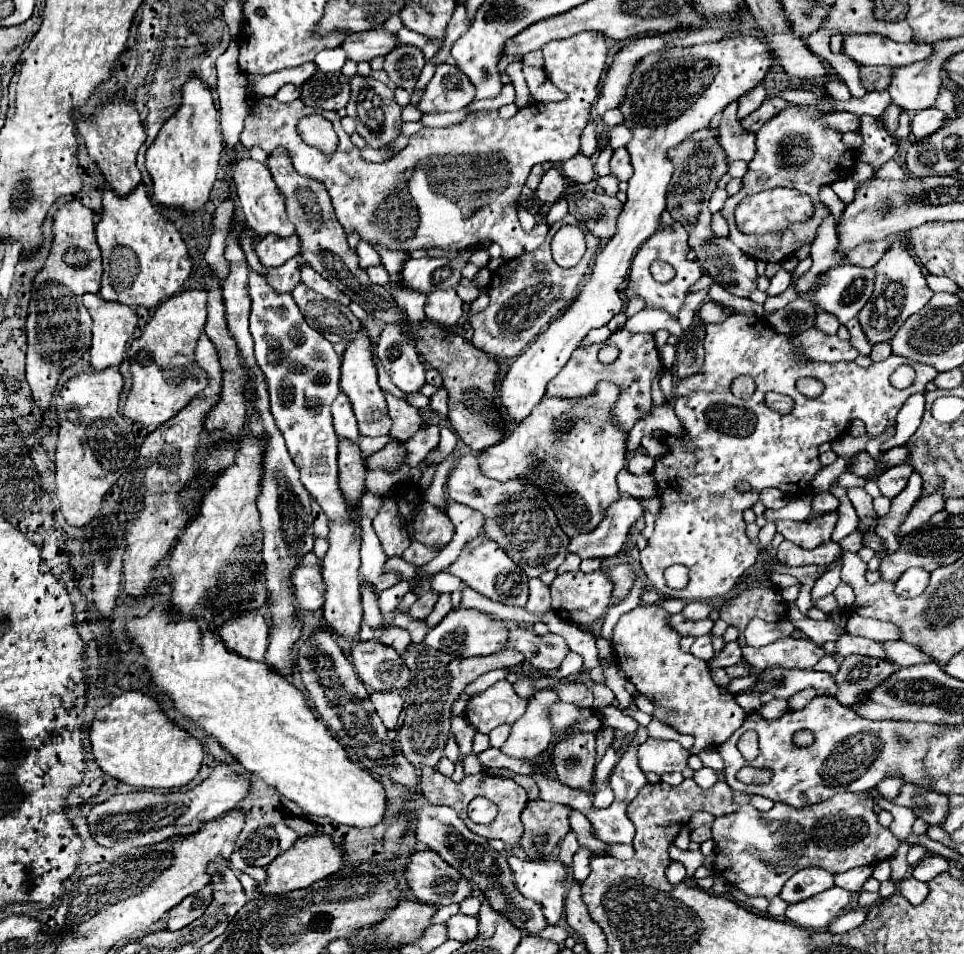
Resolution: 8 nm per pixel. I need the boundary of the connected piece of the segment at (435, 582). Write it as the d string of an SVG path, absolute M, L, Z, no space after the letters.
M442 571L438 575L432 577L432 589L436 593L452 593L452 591L458 591L462 587L460 579L456 579L454 575L450 575L448 571Z

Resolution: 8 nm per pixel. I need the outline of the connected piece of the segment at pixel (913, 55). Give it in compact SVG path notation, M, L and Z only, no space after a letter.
M848 35L842 51L858 65L906 67L930 57L926 43L896 43L882 35Z

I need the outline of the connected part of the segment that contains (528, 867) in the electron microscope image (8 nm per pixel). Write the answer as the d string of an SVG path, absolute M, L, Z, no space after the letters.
M514 853L507 854L507 861L516 877L516 887L522 895L540 903L548 925L556 925L564 913L564 899L566 899L566 877L568 871L560 861L523 861Z

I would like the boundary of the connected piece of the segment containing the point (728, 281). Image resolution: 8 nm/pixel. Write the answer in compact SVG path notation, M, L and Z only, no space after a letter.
M704 127L704 131L696 131L692 139L684 139L680 147L674 147L668 151L668 159L674 163L674 175L672 183L668 183L668 203L666 209L670 215L684 225L688 231L688 245L696 255L696 261L710 273L710 277L720 283L728 293L736 297L748 297L752 291L756 291L756 261L740 251L730 239L720 239L710 229L712 213L708 211L708 201L712 191L716 189L720 177L728 171L728 157L718 143L718 129Z

